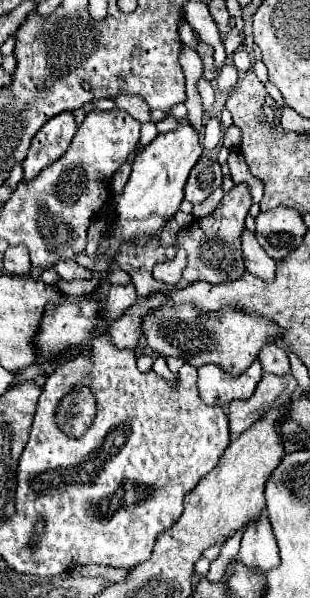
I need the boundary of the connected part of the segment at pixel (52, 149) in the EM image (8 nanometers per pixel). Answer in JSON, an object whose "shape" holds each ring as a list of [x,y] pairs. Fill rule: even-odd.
{"shape":[[[70,111],[52,117],[32,139],[30,151],[22,163],[24,179],[34,179],[46,165],[58,161],[72,143],[78,125]]]}

